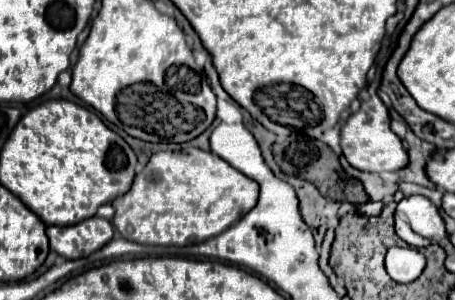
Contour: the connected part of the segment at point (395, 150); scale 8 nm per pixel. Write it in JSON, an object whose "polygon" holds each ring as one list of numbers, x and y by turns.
{"polygon":[[371,83,367,89,369,89,369,99,361,103,361,109,353,113,341,129,343,155,359,171,369,171,369,173,399,171,399,167,405,167,407,163,407,151,403,149,401,139,391,131,389,111,377,95,379,83]]}

